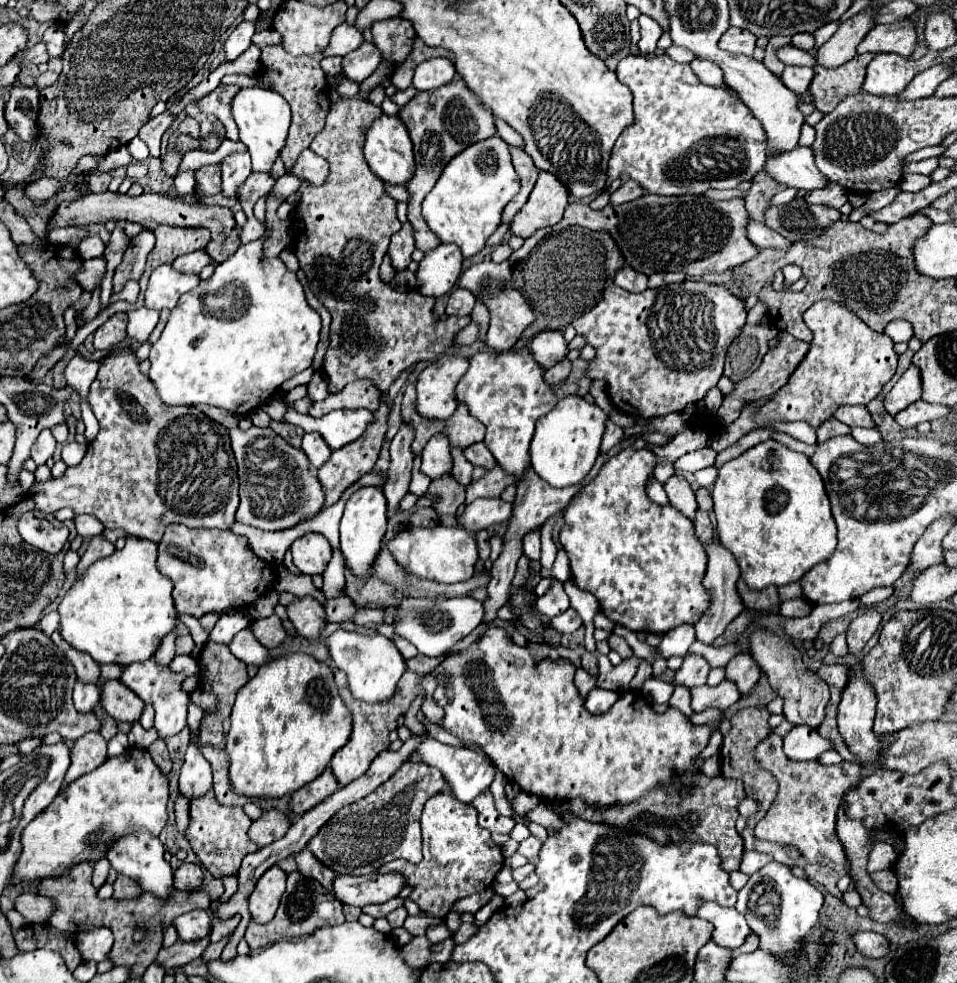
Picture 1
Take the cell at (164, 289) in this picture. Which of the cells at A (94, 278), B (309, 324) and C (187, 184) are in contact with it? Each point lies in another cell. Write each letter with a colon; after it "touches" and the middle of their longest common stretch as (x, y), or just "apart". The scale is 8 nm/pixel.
A: apart
B: touches (185, 293)
C: apart

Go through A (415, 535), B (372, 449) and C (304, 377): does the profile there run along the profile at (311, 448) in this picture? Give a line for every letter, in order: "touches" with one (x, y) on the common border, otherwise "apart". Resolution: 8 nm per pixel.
A: apart
B: touches (325, 460)
C: apart

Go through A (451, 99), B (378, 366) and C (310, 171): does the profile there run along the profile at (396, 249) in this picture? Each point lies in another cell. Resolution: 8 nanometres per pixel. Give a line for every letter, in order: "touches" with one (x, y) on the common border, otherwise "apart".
A: touches (413, 233)
B: touches (390, 238)
C: apart

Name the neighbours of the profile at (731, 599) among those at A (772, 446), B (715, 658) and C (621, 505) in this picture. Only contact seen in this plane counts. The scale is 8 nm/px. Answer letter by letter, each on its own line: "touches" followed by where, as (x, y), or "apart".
A: touches (732, 554)
B: touches (703, 642)
C: touches (704, 587)

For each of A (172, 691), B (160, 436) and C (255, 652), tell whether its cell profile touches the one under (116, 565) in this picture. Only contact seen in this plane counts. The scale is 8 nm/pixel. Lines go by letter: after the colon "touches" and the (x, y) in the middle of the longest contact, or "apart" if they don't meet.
A: touches (137, 662)
B: touches (144, 538)
C: apart

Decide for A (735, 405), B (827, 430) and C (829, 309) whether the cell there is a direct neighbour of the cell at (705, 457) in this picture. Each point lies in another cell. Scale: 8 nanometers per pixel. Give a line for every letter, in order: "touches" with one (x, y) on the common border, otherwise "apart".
A: apart
B: apart
C: touches (714, 449)

